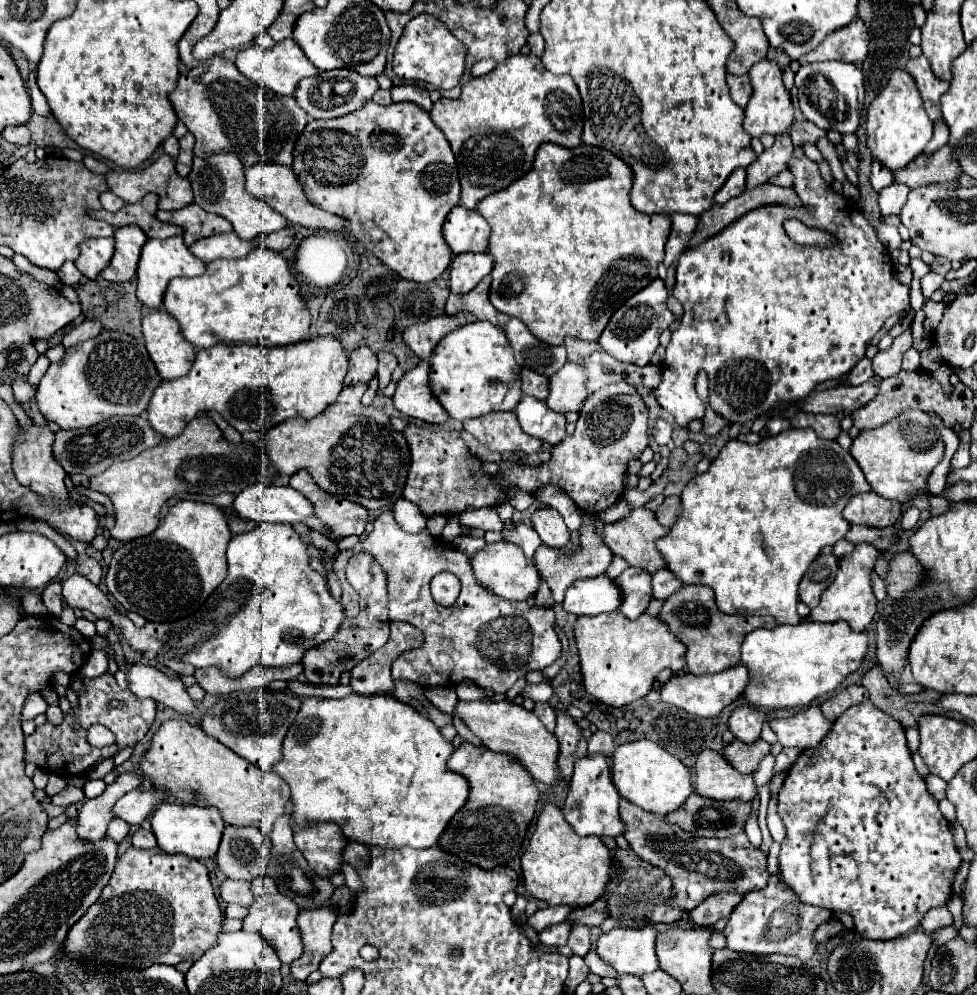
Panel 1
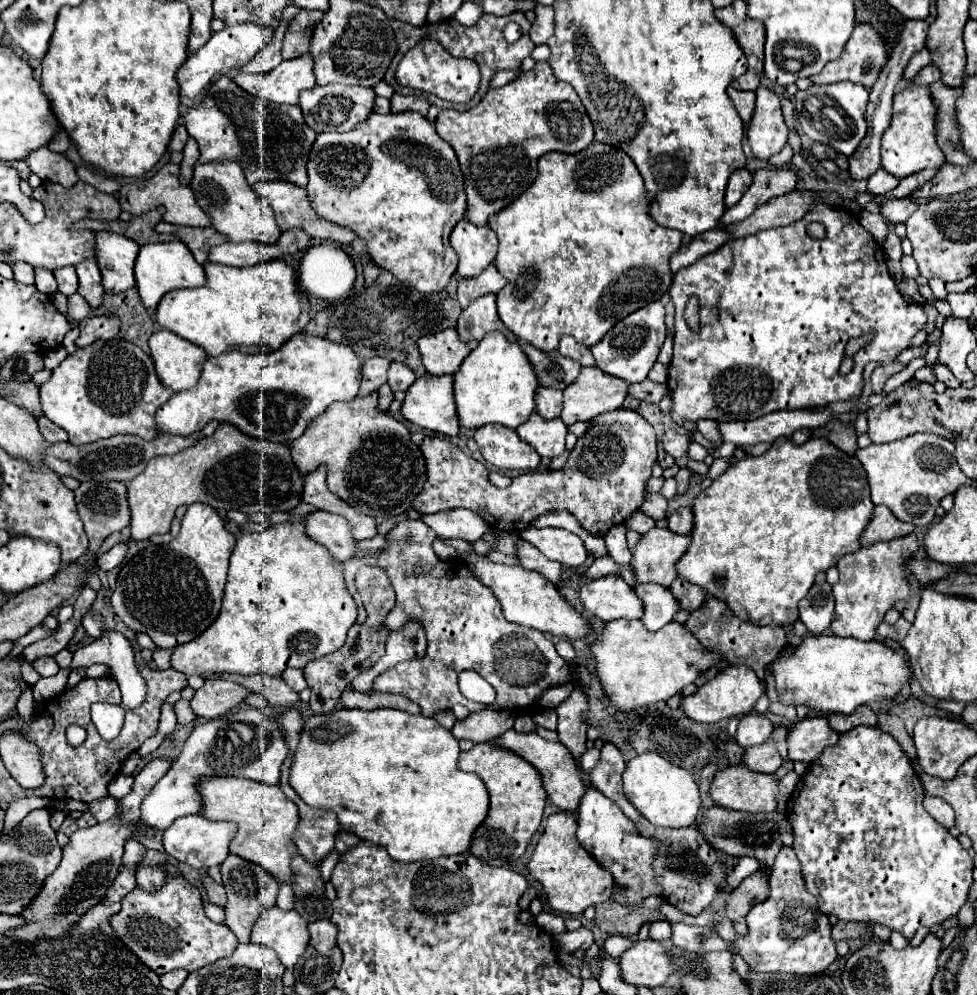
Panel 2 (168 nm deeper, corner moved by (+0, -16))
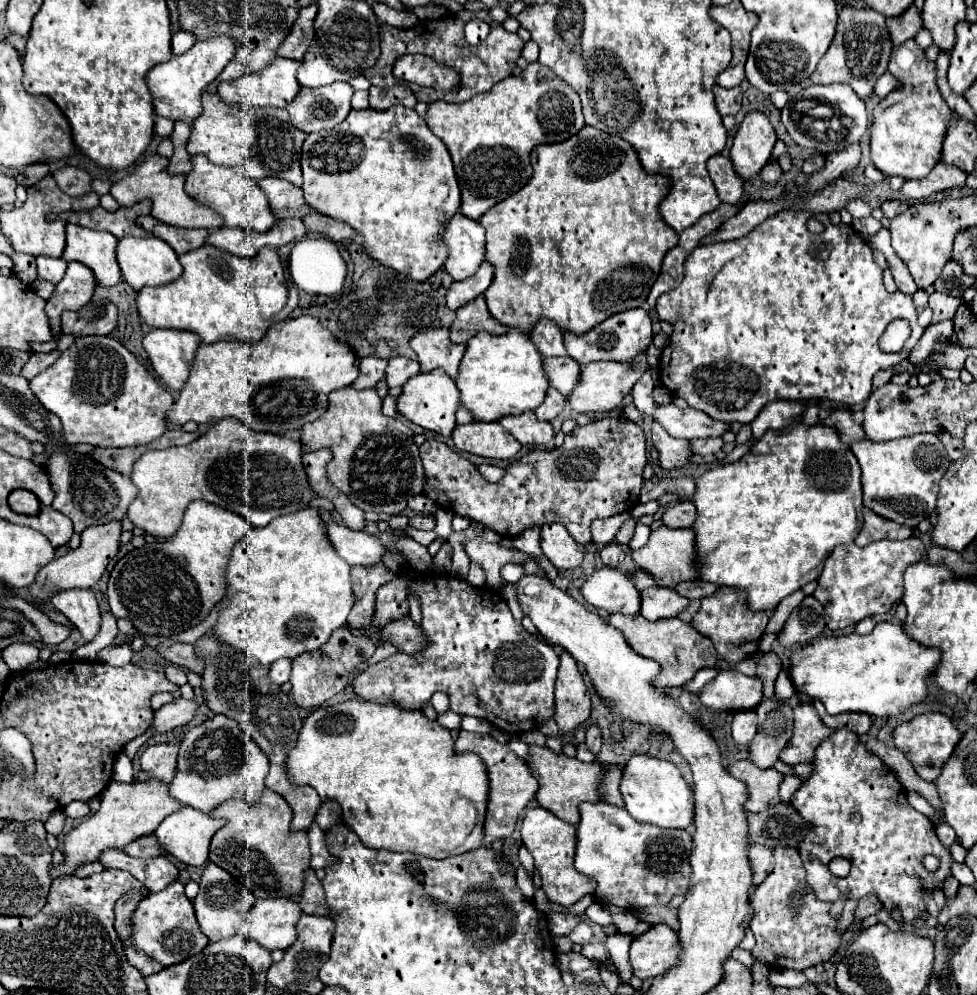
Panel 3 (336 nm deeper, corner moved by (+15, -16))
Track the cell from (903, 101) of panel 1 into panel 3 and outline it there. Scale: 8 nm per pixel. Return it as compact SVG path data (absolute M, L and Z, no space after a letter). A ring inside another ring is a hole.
M914 40L896 46L890 56L888 70L900 80L902 88L890 92L874 108L874 124L870 128L870 156L872 164L884 176L922 178L940 162L940 148L950 120L950 108L938 92L934 64L926 62L924 50ZM908 56L910 62L898 60Z

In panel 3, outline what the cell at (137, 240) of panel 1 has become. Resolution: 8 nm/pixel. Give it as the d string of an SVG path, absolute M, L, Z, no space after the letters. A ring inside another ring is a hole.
M66 224L66 250L62 258L88 266L94 272L98 286L116 286L122 280L116 262L116 246L118 238L108 232Z

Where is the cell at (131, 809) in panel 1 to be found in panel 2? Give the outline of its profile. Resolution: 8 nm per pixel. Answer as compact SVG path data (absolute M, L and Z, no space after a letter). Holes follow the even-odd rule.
M255 708L239 710L235 714L209 720L191 732L171 770L157 782L151 794L143 800L141 822L155 830L165 830L179 816L199 814L203 808L203 798L199 798L199 782L203 778L239 776L263 784L277 784L279 768L285 756L287 746L283 744L283 734L279 732L279 728L275 728L275 722L265 718Z

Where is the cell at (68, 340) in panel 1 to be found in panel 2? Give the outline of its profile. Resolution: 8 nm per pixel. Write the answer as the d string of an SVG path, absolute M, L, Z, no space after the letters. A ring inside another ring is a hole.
M91 316L91 318L85 318L79 322L79 330L81 330L81 336L77 338L77 346L83 348L85 344L93 344L95 340L103 338L103 340L111 340L117 336L119 332L119 318L115 316Z

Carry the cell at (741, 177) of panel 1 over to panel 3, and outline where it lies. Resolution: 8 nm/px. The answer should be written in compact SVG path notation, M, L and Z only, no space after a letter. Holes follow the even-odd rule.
M722 154L712 156L712 160L708 160L708 172L720 200L724 204L738 204L743 193L743 182L732 168L732 162Z

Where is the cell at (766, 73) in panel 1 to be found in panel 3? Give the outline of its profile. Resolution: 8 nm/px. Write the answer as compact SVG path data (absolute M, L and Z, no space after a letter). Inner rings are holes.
M758 110L748 112L734 134L730 150L736 174L744 180L756 176L768 162L776 140L776 132L768 118Z

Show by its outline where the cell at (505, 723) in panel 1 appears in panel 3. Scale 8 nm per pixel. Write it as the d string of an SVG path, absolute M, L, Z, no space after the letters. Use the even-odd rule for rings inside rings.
M530 746L530 754L526 758L526 764L534 778L540 782L540 790L536 792L536 800L542 808L550 810L554 816L568 824L578 824L580 814L578 814L578 804L580 802L600 802L598 798L598 782L602 776L600 764L584 764L578 762L576 758L570 758L566 754L556 754L546 746Z

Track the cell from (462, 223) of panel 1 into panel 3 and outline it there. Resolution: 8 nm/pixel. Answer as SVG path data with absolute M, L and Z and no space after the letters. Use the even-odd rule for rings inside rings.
M460 212L444 228L444 244L450 252L444 270L454 280L470 278L484 260L484 228Z

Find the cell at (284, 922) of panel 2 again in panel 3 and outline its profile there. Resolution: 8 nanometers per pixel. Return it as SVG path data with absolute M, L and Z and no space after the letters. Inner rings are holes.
M266 898L246 912L238 926L238 934L256 940L268 952L288 950L296 940L296 922L302 912L298 902L288 898Z

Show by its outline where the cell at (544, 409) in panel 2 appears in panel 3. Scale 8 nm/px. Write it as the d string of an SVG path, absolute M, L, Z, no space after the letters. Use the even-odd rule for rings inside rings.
M548 388L544 402L534 410L538 420L552 420L556 418L562 410L564 410L564 396L560 392L556 392L554 388Z

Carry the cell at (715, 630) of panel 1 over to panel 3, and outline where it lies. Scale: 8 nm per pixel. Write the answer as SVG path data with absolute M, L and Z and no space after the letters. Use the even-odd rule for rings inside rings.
M718 588L712 596L702 600L700 610L690 622L702 636L710 638L714 642L714 648L718 656L734 666L758 652L760 638L764 634L764 628L768 624L768 616L764 612L752 612L746 606L746 594L736 588Z

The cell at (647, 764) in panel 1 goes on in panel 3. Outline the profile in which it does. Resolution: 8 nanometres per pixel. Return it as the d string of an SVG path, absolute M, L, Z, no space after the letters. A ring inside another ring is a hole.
M636 754L622 768L620 792L628 814L640 824L658 828L688 828L694 820L694 794L672 762Z

